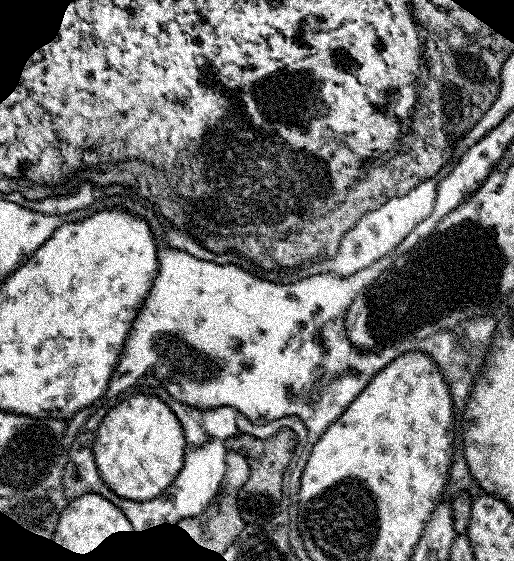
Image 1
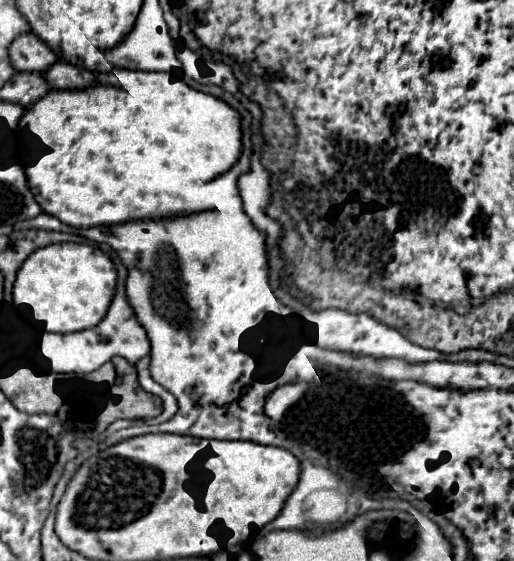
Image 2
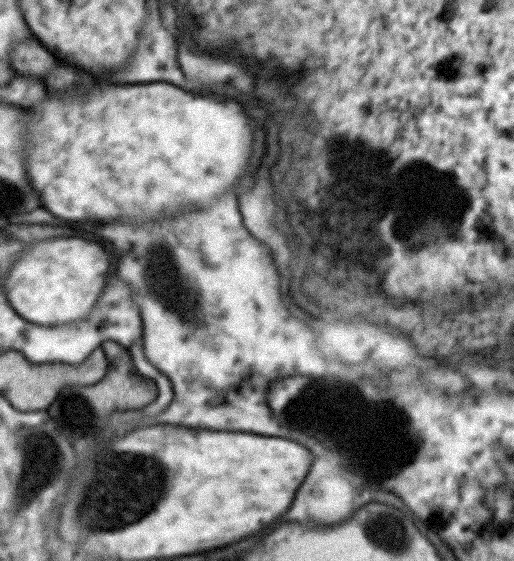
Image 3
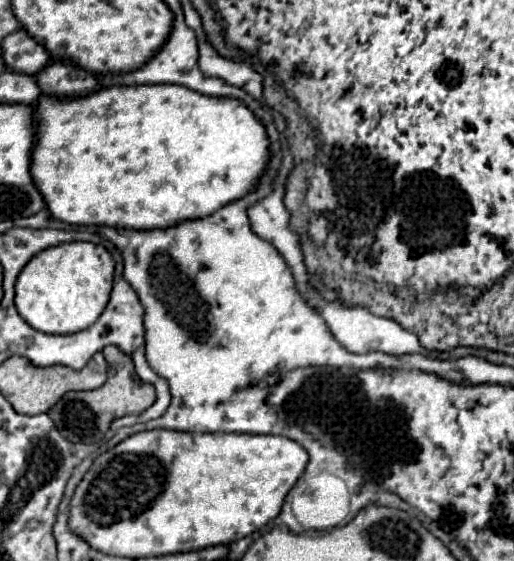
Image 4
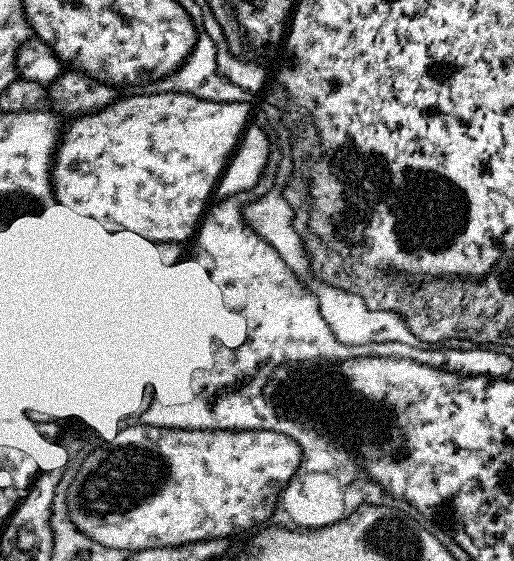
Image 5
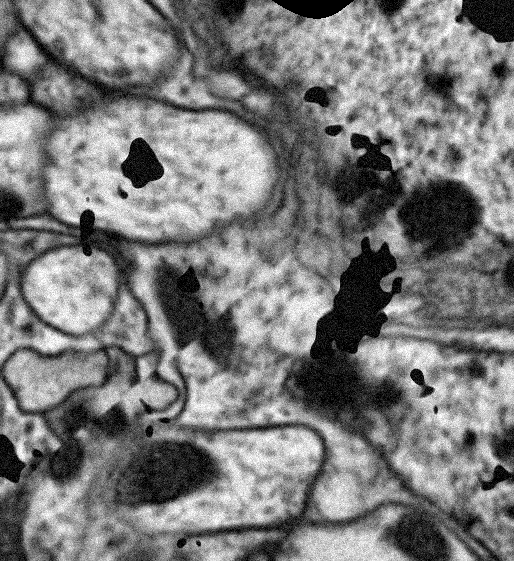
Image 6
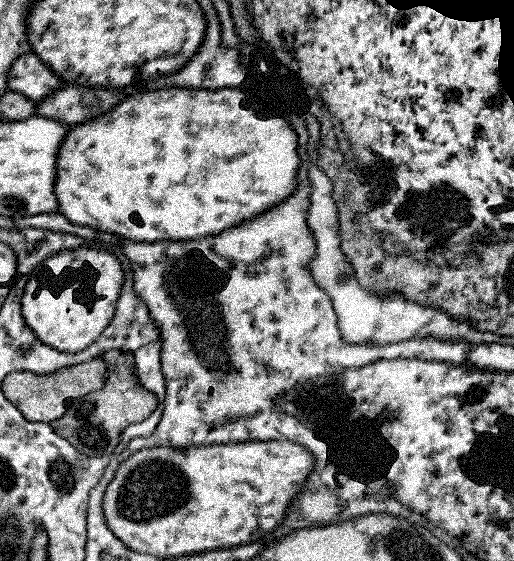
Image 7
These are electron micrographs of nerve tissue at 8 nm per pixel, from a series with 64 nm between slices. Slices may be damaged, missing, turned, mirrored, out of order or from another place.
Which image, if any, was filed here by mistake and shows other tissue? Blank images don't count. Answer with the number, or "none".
none

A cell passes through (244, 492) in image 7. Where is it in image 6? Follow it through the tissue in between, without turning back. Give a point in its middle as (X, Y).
(192, 481)

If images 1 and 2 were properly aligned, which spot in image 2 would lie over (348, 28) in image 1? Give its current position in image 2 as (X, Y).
(509, 203)

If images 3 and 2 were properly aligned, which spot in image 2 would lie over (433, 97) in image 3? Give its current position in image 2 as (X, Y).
(427, 89)

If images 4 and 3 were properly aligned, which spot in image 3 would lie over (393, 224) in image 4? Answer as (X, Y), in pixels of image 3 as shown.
(388, 222)

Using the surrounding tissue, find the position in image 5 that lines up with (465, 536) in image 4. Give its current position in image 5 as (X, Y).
(461, 534)

